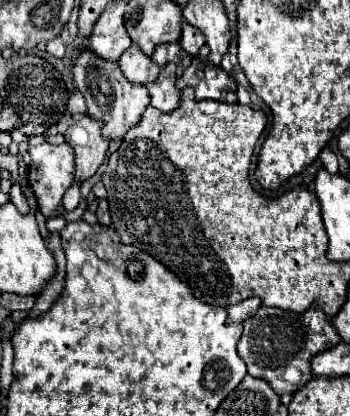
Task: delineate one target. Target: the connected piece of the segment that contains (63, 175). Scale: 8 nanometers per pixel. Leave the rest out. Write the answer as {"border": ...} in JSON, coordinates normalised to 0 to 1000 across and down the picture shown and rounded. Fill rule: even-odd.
{"border":[[[180,341],[169,351],[151,346],[111,346],[100,356],[83,356],[89,370],[89,399],[83,399],[83,447],[94,452],[106,471],[111,505],[129,524],[157,524],[180,510],[180,466],[214,433],[214,370],[209,361]]]}

